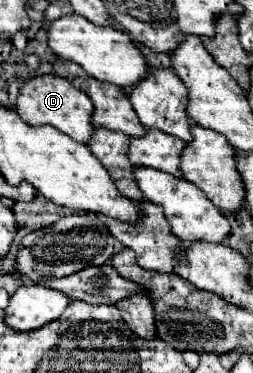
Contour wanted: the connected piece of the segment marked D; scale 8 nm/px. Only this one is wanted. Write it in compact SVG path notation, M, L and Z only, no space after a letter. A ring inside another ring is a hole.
M38 75L24 81L24 85L18 91L16 111L22 117L22 121L30 125L46 125L46 123L54 125L56 129L60 129L62 133L66 133L78 143L88 143L94 129L90 121L90 115L94 111L92 101L84 91L80 91L68 79L58 75Z

